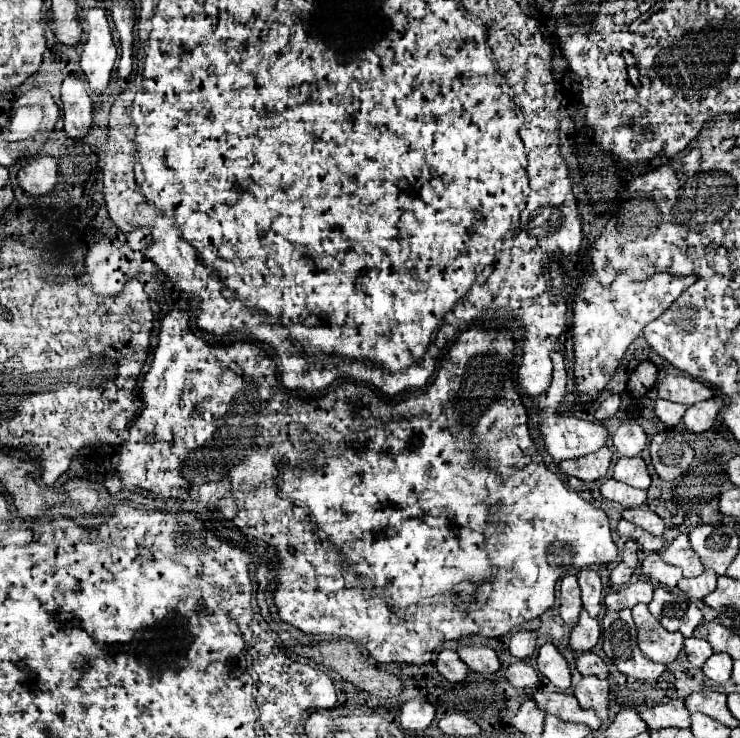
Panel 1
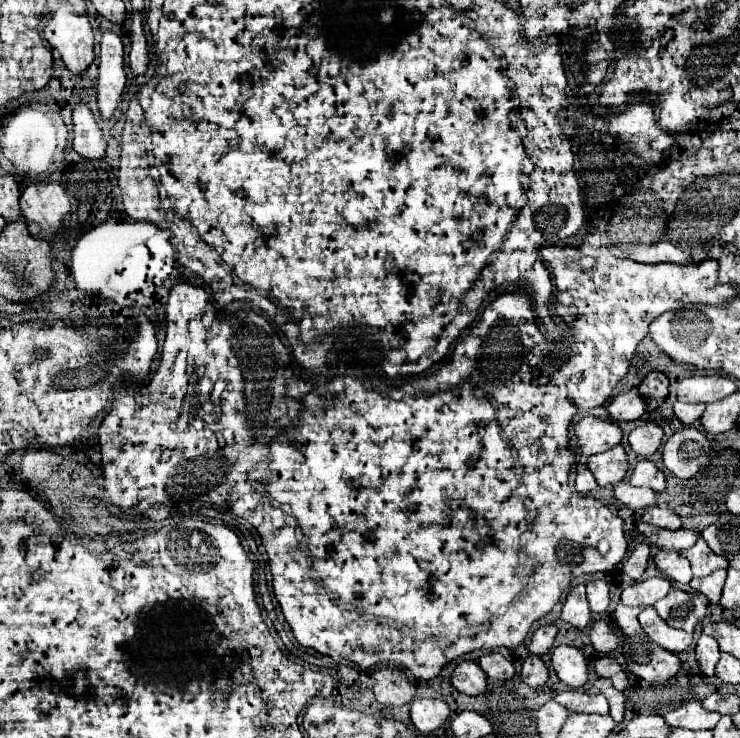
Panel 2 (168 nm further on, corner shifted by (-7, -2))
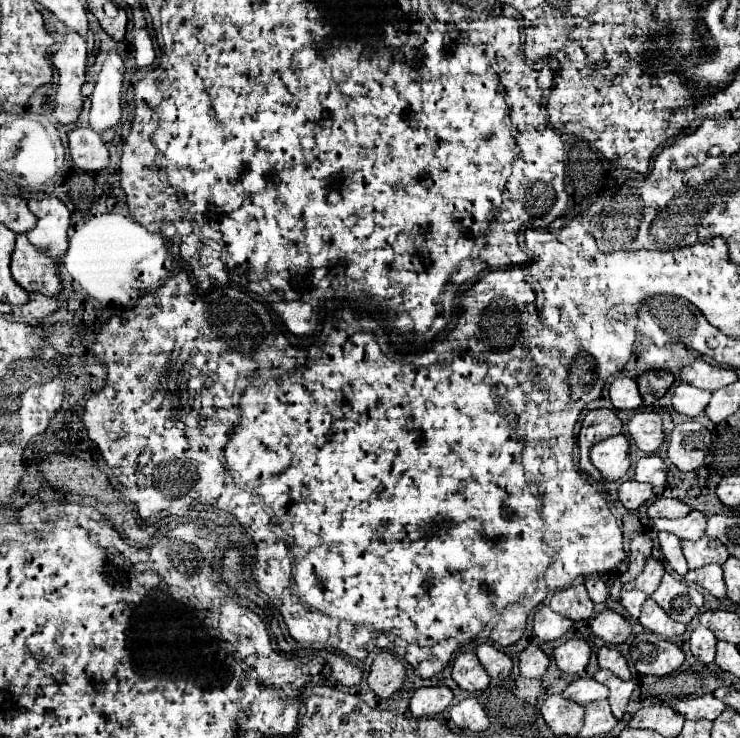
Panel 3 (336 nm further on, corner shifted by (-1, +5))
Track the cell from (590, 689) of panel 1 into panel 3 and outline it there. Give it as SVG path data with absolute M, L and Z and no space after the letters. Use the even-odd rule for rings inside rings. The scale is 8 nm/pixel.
M601 669L597 671L595 679L599 683L605 683L609 687L609 703L611 703L611 709L615 713L617 719L623 719L625 715L625 709L627 709L627 703L629 703L629 697L635 689L635 683L633 681L621 681L615 673L607 671L607 669Z

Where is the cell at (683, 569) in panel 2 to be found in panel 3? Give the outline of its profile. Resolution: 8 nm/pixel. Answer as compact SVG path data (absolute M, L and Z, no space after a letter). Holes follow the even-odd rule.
M661 531L659 533L659 545L661 545L661 551L663 551L663 557L667 561L667 565L677 573L677 575L685 575L689 571L687 567L687 561L683 557L683 551L681 551L681 545L679 545L679 537L673 535L673 533L667 533L667 531Z

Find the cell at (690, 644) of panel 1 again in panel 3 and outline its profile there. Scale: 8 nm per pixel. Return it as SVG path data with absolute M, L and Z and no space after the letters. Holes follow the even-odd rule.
M699 625L691 633L691 653L703 663L711 663L713 661L713 657L715 657L715 643L717 643L715 635L703 625Z

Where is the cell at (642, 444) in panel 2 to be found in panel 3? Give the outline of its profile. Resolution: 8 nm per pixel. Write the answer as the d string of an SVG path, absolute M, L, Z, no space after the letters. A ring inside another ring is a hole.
M637 411L635 417L629 421L629 433L635 439L635 445L645 451L653 453L661 447L665 441L665 429L661 423L659 413L647 413L647 411Z

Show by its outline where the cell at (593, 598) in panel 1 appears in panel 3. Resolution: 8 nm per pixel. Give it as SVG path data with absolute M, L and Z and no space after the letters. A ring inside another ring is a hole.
M587 579L585 587L587 587L587 593L589 593L593 603L603 603L609 597L607 585L601 579Z

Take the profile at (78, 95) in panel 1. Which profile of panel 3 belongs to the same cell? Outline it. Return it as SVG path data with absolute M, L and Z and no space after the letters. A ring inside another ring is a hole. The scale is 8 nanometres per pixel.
M77 127L75 131L67 133L67 139L69 139L71 157L79 171L95 173L95 171L107 169L109 149L103 143L99 133L85 129L85 127Z

